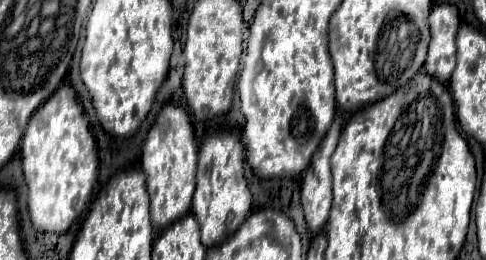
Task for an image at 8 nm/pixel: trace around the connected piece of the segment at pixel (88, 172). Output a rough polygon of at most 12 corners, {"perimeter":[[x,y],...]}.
{"perimeter":[[64,83],[20,145],[28,211],[64,233],[97,182],[98,155]]}

